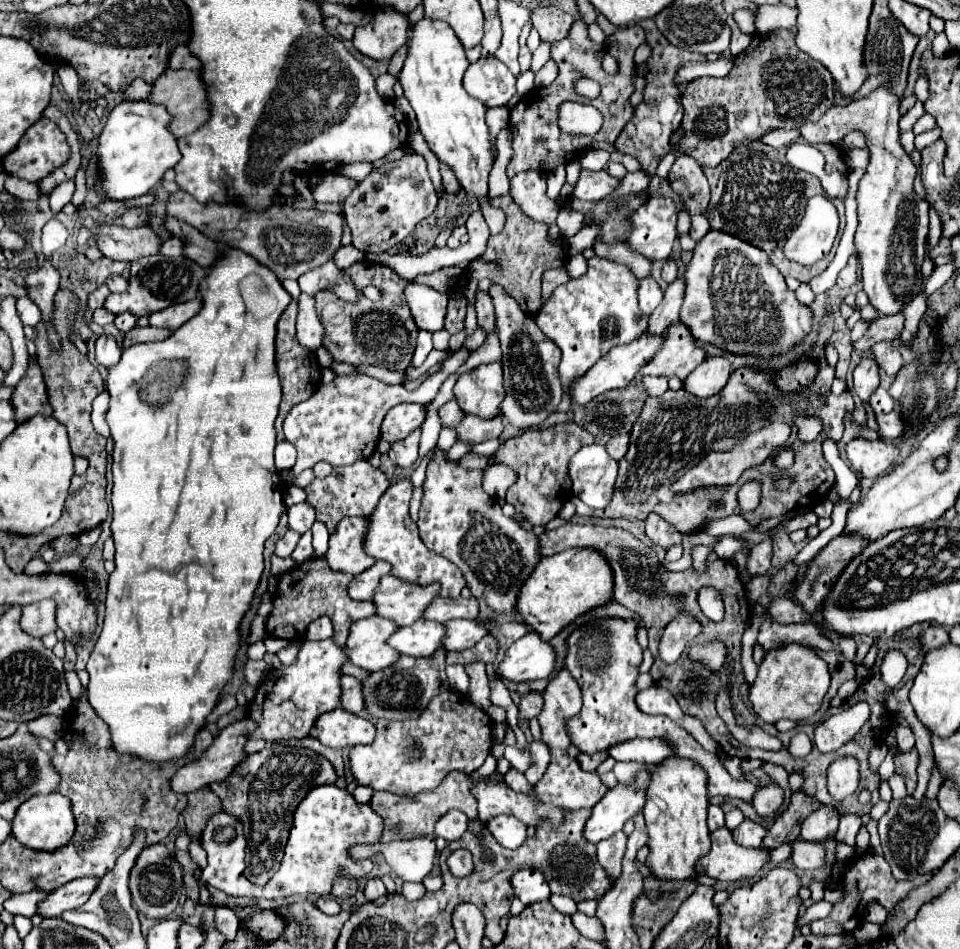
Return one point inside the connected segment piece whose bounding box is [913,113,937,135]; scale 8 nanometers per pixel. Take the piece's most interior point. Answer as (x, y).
(926, 122)

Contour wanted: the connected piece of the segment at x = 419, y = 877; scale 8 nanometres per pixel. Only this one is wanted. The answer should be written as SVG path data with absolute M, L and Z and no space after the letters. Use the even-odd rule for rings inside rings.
M421 837L411 841L391 841L379 845L355 845L349 850L353 859L370 858L370 851L379 851L391 871L403 881L423 881L433 869L437 855L435 839Z

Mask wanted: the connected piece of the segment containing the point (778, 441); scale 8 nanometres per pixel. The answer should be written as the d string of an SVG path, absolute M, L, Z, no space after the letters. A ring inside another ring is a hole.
M771 423L771 425L763 427L761 431L755 431L755 433L747 435L743 439L743 443L739 443L739 445L735 445L735 449L731 449L731 453L709 453L709 459L705 459L699 465L695 465L695 469L689 469L673 485L673 489L677 493L681 493L681 491L697 489L697 487L707 487L707 485L733 485L733 483L737 483L737 479L741 477L741 473L745 469L759 467L767 457L771 457L771 453L781 449L787 443L789 433L791 433L789 425L785 425L785 423Z

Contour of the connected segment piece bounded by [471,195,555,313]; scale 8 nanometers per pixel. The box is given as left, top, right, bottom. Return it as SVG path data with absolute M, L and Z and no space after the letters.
M509 195L493 197L491 205L505 211L507 223L499 235L489 237L487 251L475 261L471 261L471 275L491 277L493 283L503 285L525 313L539 311L541 309L541 275L543 271L555 267L555 255L543 255L543 237L545 237L547 225L539 221L531 221L531 217L527 217Z

